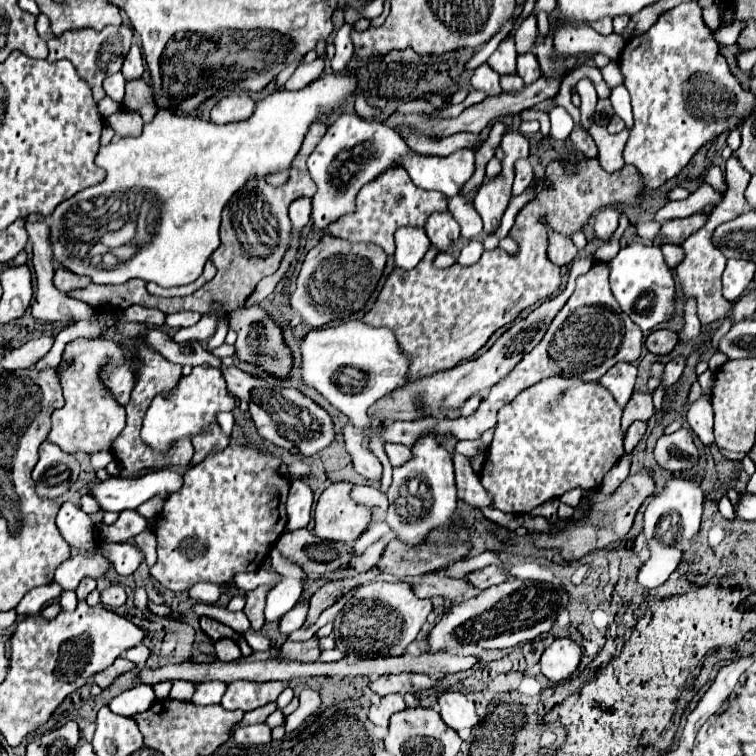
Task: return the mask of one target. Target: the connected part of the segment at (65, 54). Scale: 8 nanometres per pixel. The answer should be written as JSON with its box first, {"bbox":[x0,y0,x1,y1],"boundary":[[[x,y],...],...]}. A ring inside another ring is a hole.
{"bbox":[47,25,133,101],"boundary":[[[119,25],[119,27],[105,27],[103,31],[95,31],[95,29],[81,29],[81,31],[69,31],[69,33],[63,33],[61,37],[51,37],[47,41],[49,45],[49,61],[57,61],[57,59],[69,59],[77,73],[81,75],[83,81],[89,83],[91,91],[93,91],[93,99],[95,101],[101,101],[105,97],[105,91],[101,89],[101,83],[105,77],[117,73],[123,65],[123,59],[125,55],[129,53],[129,47],[131,47],[131,41],[133,41],[133,31],[131,27],[127,25]],[[99,61],[107,61],[107,71],[101,69]]]}

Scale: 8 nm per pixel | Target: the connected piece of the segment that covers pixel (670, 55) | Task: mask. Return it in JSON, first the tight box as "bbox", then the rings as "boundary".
{"bbox":[621,1,753,191],"boundary":[[[697,1],[681,3],[663,13],[647,33],[631,39],[621,53],[621,73],[625,77],[623,85],[631,93],[635,115],[635,127],[625,145],[623,159],[641,173],[645,191],[653,191],[673,179],[707,141],[717,139],[727,129],[735,129],[753,111],[753,93],[743,89],[729,73],[725,57],[713,41],[713,31],[703,23]]]}

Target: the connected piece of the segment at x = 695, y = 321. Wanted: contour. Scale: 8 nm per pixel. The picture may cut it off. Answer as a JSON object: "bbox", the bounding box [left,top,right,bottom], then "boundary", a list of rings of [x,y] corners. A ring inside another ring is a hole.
{"bbox":[680,299,701,342],"boundary":[[[688,299],[683,307],[684,327],[680,333],[681,342],[690,342],[701,333],[701,323],[696,313],[696,301]]]}

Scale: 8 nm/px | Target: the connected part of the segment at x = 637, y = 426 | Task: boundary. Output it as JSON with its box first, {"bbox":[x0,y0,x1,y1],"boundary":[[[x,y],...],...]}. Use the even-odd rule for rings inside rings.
{"bbox":[625,421,647,453],"boundary":[[[635,421],[627,429],[627,435],[625,435],[625,453],[633,453],[633,449],[641,441],[641,437],[645,435],[645,429],[647,429],[647,423],[643,423],[643,421]]]}

